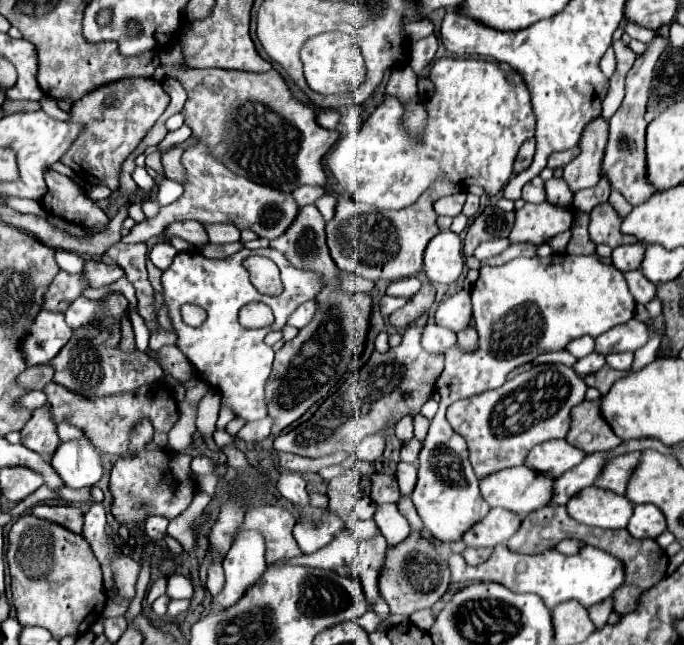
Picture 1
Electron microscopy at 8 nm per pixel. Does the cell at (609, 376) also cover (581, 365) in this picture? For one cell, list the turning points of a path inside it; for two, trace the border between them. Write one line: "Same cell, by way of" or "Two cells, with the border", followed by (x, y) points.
Two cells, with the border (583, 377), (587, 376), (588, 374), (597, 372), (600, 368), (602, 368), (602, 366), (606, 365)

